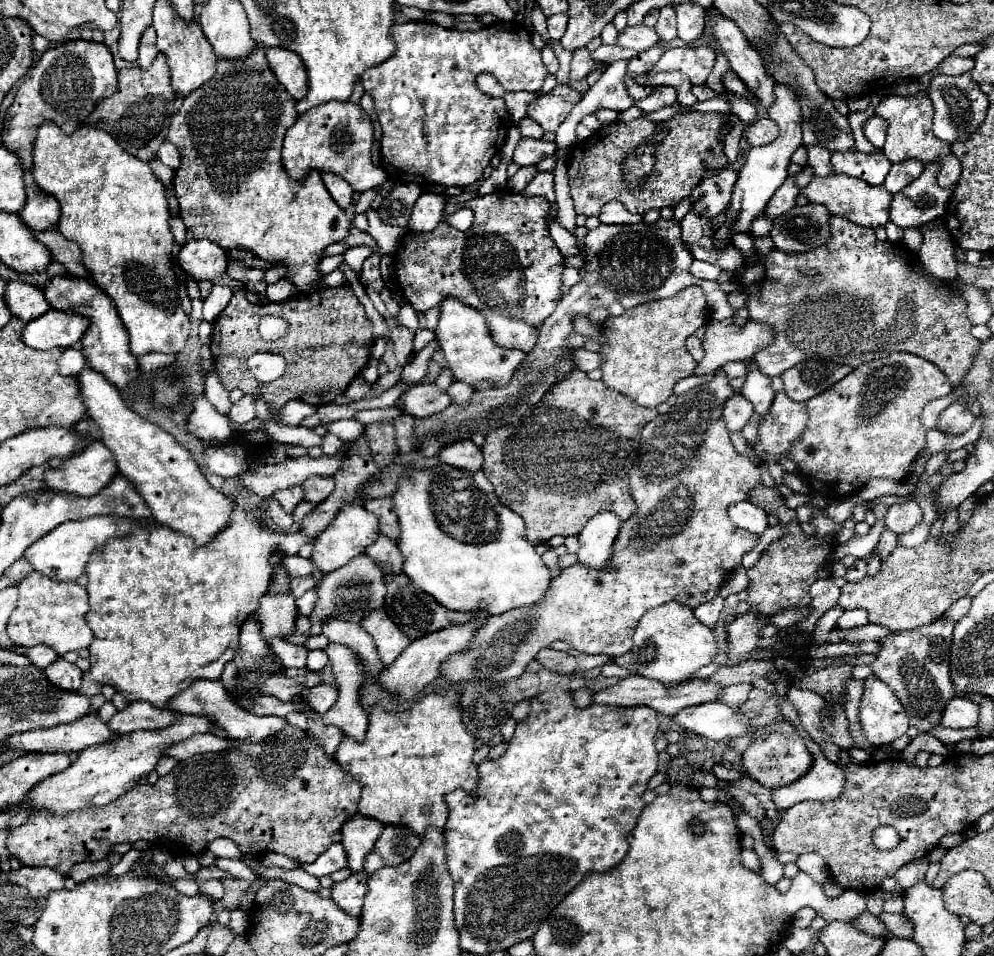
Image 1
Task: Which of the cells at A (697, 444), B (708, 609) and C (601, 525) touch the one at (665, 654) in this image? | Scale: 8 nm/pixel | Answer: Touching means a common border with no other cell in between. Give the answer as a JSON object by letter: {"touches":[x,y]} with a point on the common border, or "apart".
{"A":{"touches":[657,606]},"B":{"touches":[700,621]},"C":"apart"}

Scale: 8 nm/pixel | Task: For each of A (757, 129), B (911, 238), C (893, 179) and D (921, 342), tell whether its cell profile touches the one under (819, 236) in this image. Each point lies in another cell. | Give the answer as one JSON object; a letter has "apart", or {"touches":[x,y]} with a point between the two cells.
{"A":"apart","B":"apart","C":"apart","D":{"touches":[811,250]}}

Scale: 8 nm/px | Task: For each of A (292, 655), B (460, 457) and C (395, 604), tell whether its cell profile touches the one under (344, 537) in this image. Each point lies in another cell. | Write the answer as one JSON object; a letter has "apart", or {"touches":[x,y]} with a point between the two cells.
{"A":"apart","B":"apart","C":"apart"}

